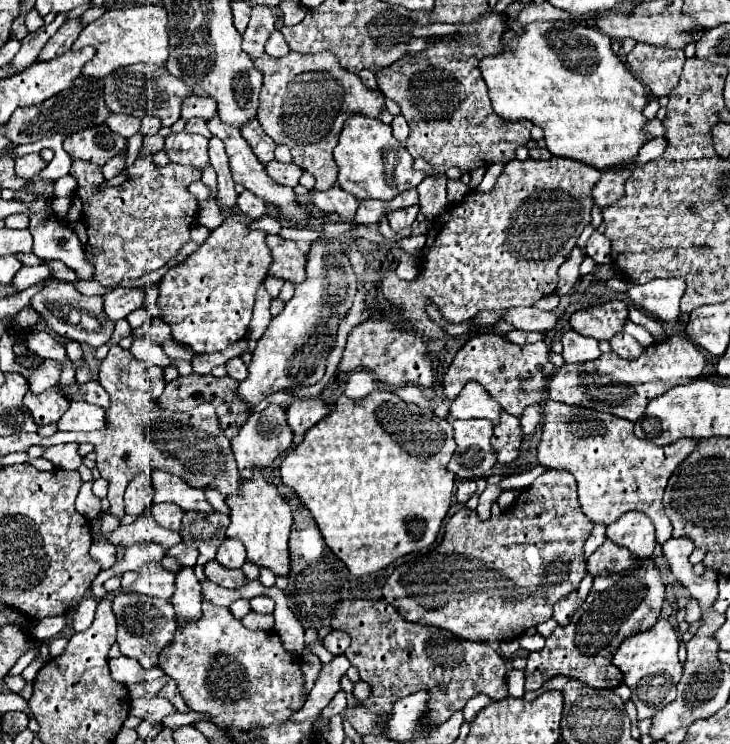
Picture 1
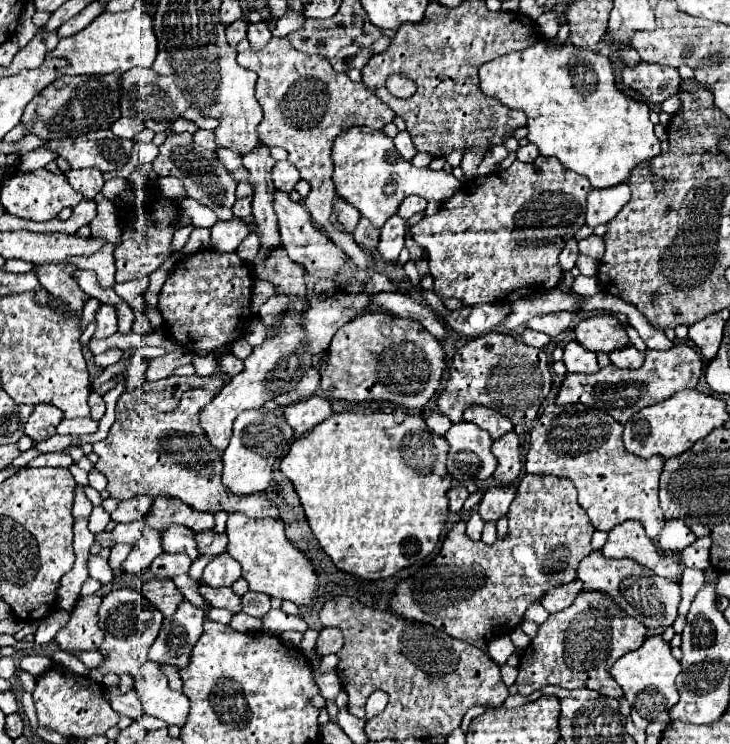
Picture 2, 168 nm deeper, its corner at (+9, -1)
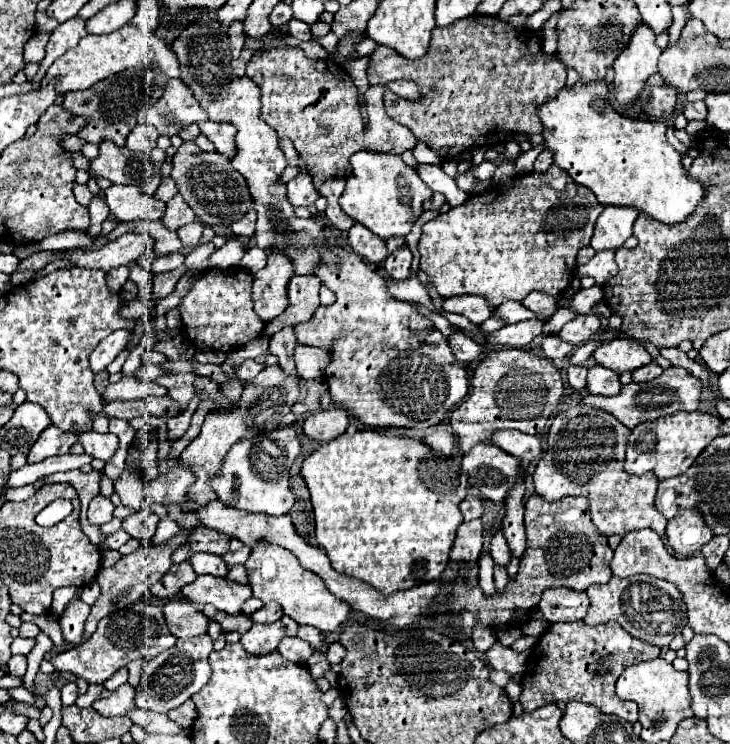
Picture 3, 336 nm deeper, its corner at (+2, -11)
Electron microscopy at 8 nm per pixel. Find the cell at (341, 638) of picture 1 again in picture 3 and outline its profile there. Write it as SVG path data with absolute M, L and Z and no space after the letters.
M330 644L330 648L328 648L328 652L326 652L326 658L328 658L328 662L334 666L334 664L340 664L342 660L344 660L344 656L346 656L346 650L344 650L344 646L342 644Z

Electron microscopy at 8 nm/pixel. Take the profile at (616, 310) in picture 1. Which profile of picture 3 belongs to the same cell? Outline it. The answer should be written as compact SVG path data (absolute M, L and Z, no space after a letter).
M616 338L612 342L602 344L594 352L594 360L604 368L610 368L622 374L622 372L632 372L636 368L642 368L644 364L650 364L652 356L636 340Z

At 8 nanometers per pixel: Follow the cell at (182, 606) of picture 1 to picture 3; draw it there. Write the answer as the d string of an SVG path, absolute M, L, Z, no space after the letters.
M210 636L196 638L194 642L178 642L172 650L160 652L156 658L148 660L142 670L140 688L136 688L136 706L152 712L170 712L186 702L194 692L198 692L210 680L208 654L212 652Z

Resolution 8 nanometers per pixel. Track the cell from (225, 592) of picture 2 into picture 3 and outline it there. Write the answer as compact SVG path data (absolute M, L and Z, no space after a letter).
M214 610L212 620L216 620L216 622L222 626L224 632L244 634L244 632L248 632L250 626L252 626L252 620L250 620L248 616L244 616L244 614L240 614L240 616L228 616L228 614L218 612L218 610Z

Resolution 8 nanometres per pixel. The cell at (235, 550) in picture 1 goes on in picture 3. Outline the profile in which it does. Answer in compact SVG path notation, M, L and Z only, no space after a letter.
M198 576L192 584L186 584L180 594L190 602L214 604L226 614L242 614L242 604L252 598L248 584L242 586L238 582L216 576Z

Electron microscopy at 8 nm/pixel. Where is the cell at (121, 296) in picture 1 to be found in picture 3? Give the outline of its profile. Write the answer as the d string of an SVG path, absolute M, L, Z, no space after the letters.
M116 330L110 336L106 336L104 340L100 340L100 344L90 354L90 368L92 368L92 372L106 370L106 366L126 348L130 336L132 334L128 334L126 330L124 332L122 330Z

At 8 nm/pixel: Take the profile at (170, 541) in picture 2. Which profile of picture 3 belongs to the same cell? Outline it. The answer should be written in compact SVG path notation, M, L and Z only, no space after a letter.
M194 554L190 558L190 564L196 574L210 574L210 576L220 576L220 578L228 576L228 566L224 564L224 560L220 556Z

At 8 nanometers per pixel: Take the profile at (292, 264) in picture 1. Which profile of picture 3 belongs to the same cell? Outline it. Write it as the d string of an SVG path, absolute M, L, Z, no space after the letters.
M294 276L288 284L288 298L290 298L290 306L288 310L278 316L276 320L266 323L263 333L266 336L272 336L276 332L280 332L286 326L296 326L300 322L308 322L312 318L312 314L316 312L316 308L320 306L318 300L318 290L320 290L320 280L316 276Z

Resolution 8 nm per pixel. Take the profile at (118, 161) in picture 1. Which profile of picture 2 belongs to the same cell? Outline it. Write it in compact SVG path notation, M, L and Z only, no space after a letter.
M89 168L69 170L69 172L65 172L65 176L67 176L69 184L89 200L93 200L97 192L101 192L103 182L105 182L101 170L89 170Z

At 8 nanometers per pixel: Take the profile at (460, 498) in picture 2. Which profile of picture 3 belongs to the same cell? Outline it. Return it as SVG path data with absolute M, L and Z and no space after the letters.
M468 496L468 498L460 504L460 512L462 512L464 520L480 518L480 516L482 516L482 512L484 512L482 500L480 500L480 498L476 498L476 496Z

